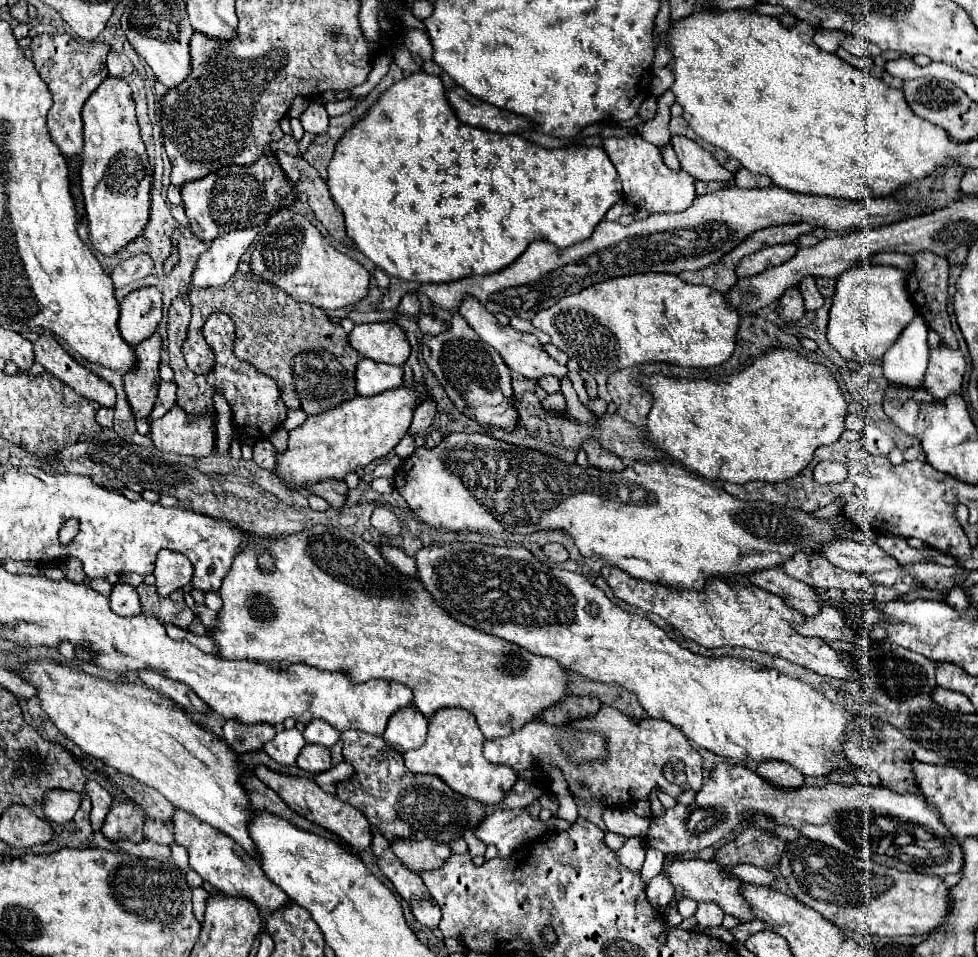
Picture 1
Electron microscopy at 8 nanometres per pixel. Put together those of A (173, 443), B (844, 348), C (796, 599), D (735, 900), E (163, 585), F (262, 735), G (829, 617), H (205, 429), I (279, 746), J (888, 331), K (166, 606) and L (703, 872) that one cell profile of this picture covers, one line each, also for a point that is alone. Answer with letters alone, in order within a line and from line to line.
A H
B J
C
D L
E
F
G
I
K

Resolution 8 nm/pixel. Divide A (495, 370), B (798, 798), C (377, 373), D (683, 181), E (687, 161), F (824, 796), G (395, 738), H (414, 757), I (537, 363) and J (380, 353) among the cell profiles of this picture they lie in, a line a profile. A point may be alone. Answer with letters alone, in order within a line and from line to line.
A
B F
C
D
E
G
H
I
J

